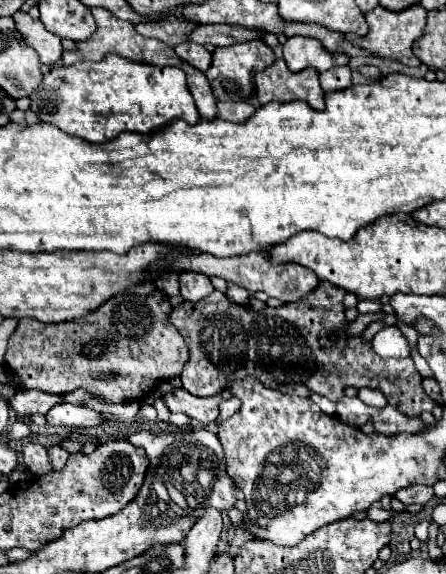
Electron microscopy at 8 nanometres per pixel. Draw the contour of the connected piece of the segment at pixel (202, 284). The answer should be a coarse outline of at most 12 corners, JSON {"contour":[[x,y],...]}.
{"contour":[[180,273],[180,295],[200,301],[214,291],[210,277]]}

